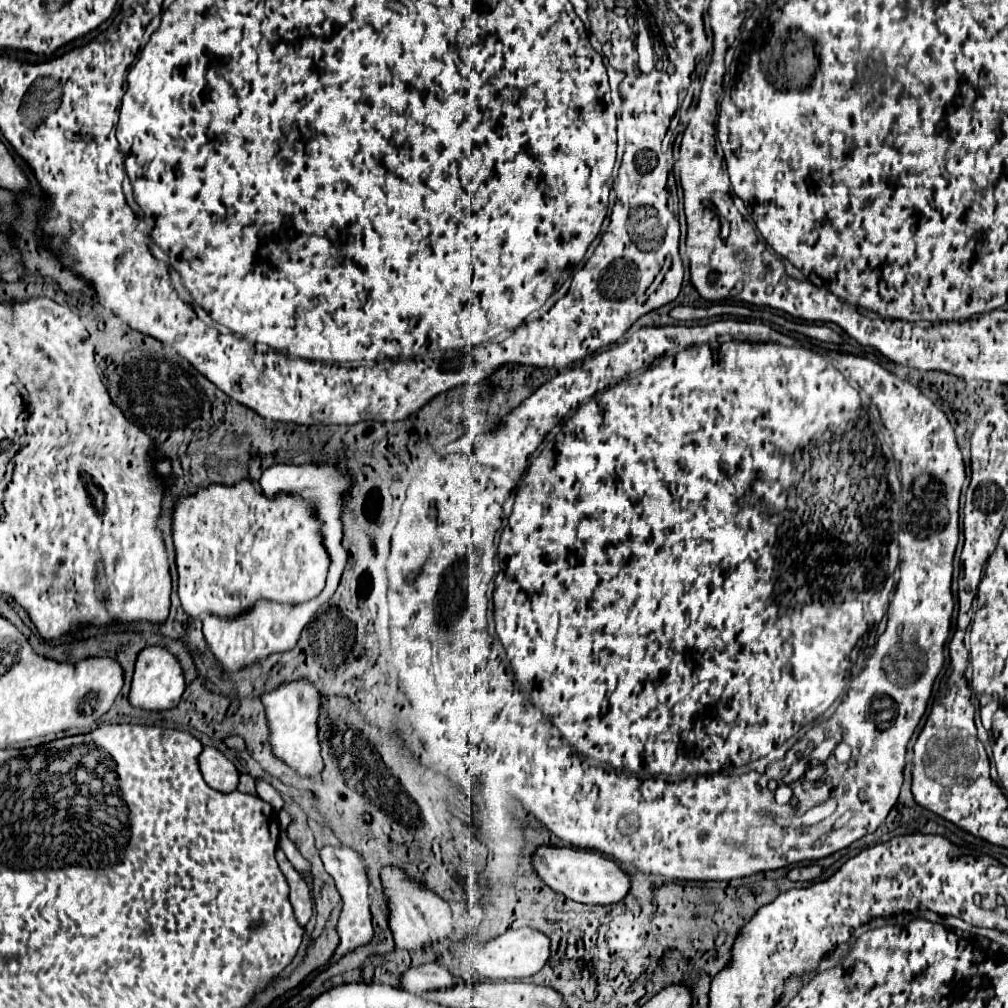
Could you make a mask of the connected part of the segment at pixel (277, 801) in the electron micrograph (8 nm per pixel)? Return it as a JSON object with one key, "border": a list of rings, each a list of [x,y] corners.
{"border":[[[258,779],[258,797],[268,801],[276,811],[280,811],[284,807],[282,795],[272,787],[272,783],[268,779]]]}

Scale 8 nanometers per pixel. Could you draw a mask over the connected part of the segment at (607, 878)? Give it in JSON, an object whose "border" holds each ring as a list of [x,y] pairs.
{"border":[[[538,847],[534,855],[534,867],[542,881],[554,891],[564,893],[566,897],[586,903],[586,905],[610,905],[622,901],[630,891],[630,875],[620,869],[614,861],[582,849],[558,849],[558,847]]]}

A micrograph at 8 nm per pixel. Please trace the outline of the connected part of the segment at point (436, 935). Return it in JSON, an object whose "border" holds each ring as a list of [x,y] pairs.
{"border":[[[396,867],[382,869],[382,881],[386,887],[386,897],[390,903],[390,929],[394,933],[394,941],[398,949],[406,951],[422,951],[424,947],[438,943],[454,933],[452,911],[446,901],[442,901],[432,891],[424,889],[422,885],[410,881],[404,871]]]}

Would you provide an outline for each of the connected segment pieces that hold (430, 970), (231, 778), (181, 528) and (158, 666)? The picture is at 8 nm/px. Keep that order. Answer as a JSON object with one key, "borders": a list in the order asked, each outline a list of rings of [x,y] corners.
{"borders":[[[[426,963],[420,967],[408,969],[402,975],[400,983],[402,983],[402,989],[422,995],[422,993],[434,991],[434,989],[450,989],[450,987],[458,985],[460,979],[454,977],[448,969],[440,967],[438,963]]],[[[204,747],[198,761],[200,761],[202,777],[212,789],[222,793],[230,793],[236,789],[238,769],[224,753],[220,753],[214,747]]],[[[242,481],[236,487],[210,485],[194,497],[182,499],[174,511],[174,543],[176,567],[180,575],[180,601],[184,611],[190,617],[210,613],[234,615],[250,609],[260,597],[278,603],[302,603],[316,597],[320,589],[324,589],[328,569],[328,555],[320,541],[318,529],[320,523],[314,517],[314,511],[308,509],[306,501],[286,495],[266,499],[262,493],[256,493],[250,481]]],[[[152,645],[140,651],[136,659],[136,671],[132,679],[132,689],[130,689],[130,703],[140,709],[172,709],[178,705],[182,693],[184,693],[184,671],[180,667],[180,661],[160,645]]]]}

